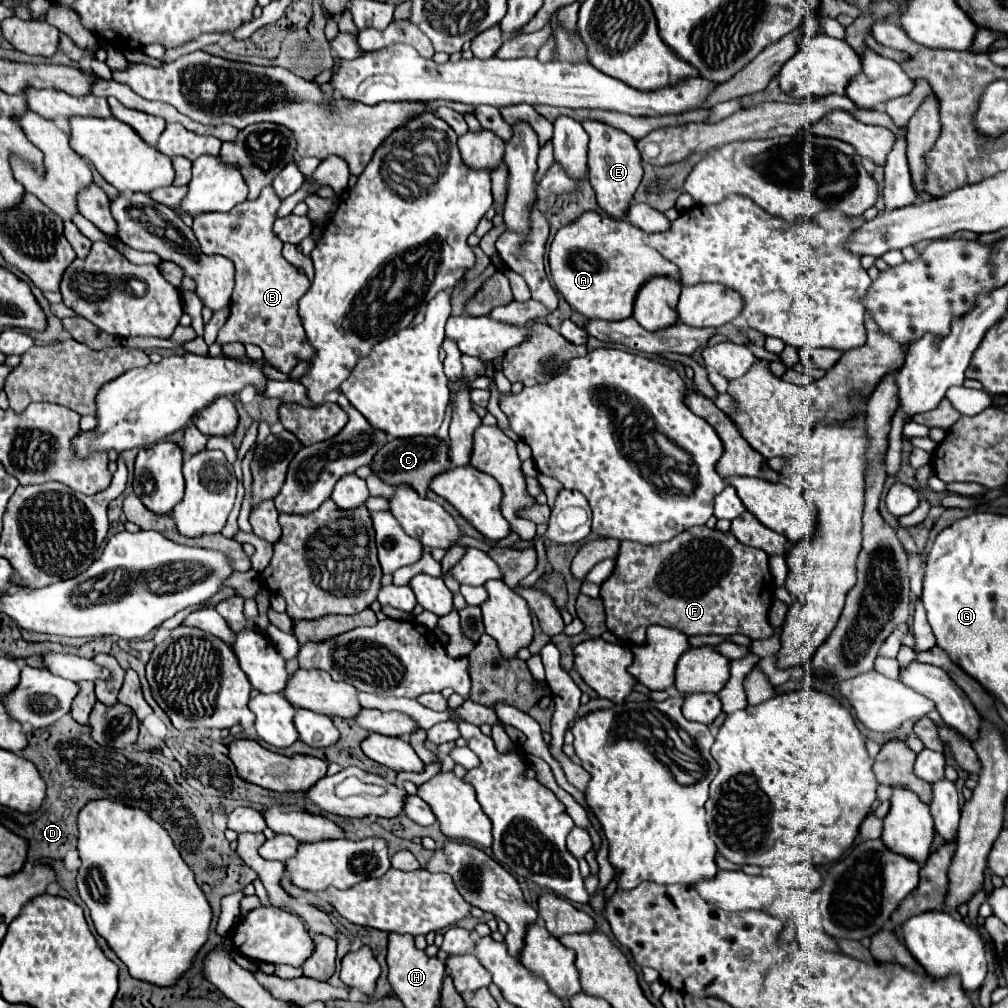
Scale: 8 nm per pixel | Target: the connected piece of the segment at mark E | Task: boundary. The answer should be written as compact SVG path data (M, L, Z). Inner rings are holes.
M590 118L582 122L584 130L590 136L588 144L588 180L596 192L596 200L600 208L612 218L620 218L626 214L630 200L642 180L642 162L636 148L636 140L626 136L626 132L606 126L602 122L592 122Z

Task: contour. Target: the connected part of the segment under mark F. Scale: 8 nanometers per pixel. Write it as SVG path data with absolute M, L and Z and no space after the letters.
M708 526L690 528L670 542L642 546L620 542L616 568L600 586L606 626L624 644L640 644L650 624L666 624L688 636L696 634L746 634L752 640L774 636L768 610L774 600L774 580L768 570L768 554L750 548L730 532Z

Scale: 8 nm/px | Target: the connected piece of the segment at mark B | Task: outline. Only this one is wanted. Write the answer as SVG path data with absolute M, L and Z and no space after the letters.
M266 186L256 200L246 200L226 214L198 214L194 218L194 232L206 254L222 254L236 266L236 288L230 300L230 316L220 328L218 344L256 344L264 352L264 360L276 370L290 374L302 360L314 358L314 348L306 338L306 330L298 316L298 300L308 290L306 274L298 272L282 256L282 240L274 234L272 226L282 200Z

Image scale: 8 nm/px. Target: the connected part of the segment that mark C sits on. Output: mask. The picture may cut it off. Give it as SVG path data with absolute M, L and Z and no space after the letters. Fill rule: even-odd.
M438 436L430 438L394 438L372 460L372 470L378 472L378 476L390 484L410 484L420 496L426 496L430 488L430 480L442 472L450 470L450 444L446 440L440 440Z

